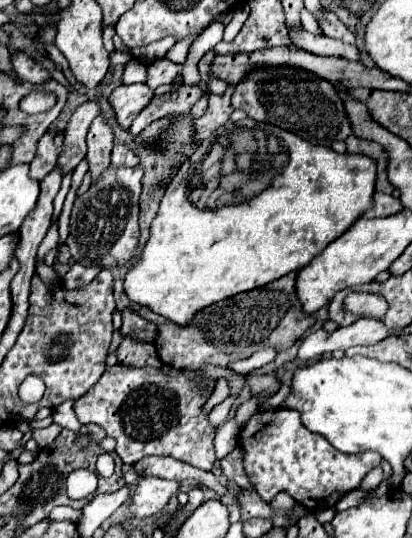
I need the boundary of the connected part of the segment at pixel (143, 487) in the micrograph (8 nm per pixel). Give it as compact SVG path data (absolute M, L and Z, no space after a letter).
M140 478L134 492L132 502L128 504L128 518L146 518L164 510L170 496L176 494L180 482L162 480L162 478Z

